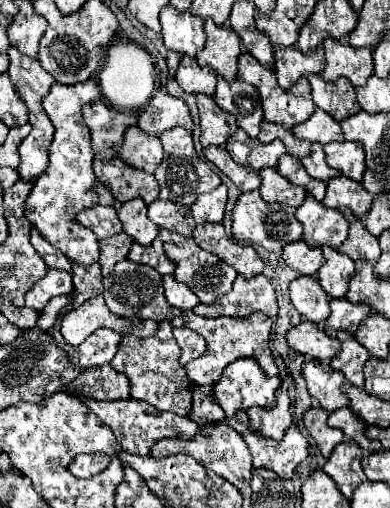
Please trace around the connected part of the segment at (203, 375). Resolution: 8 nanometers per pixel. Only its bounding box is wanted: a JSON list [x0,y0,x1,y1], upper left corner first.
[171,311,279,383]

